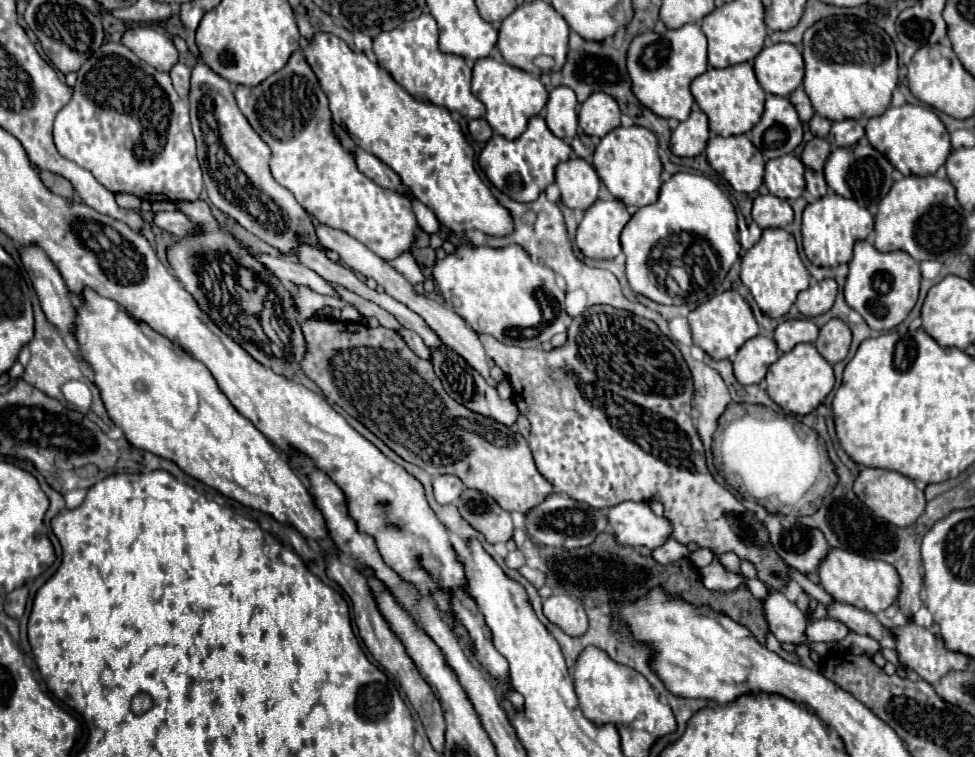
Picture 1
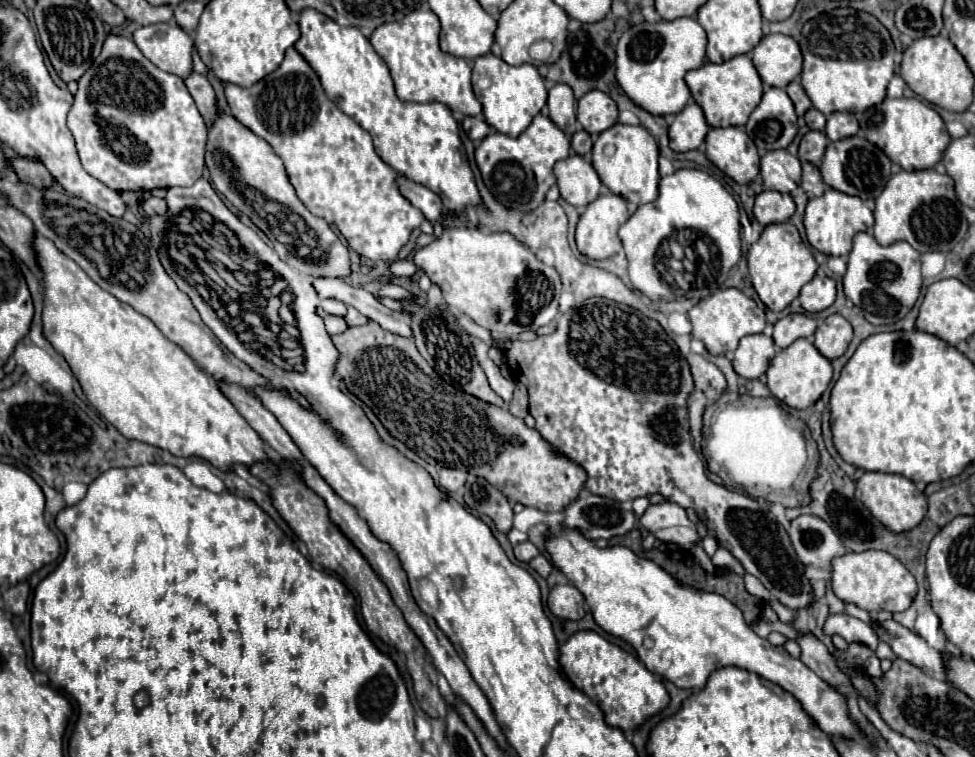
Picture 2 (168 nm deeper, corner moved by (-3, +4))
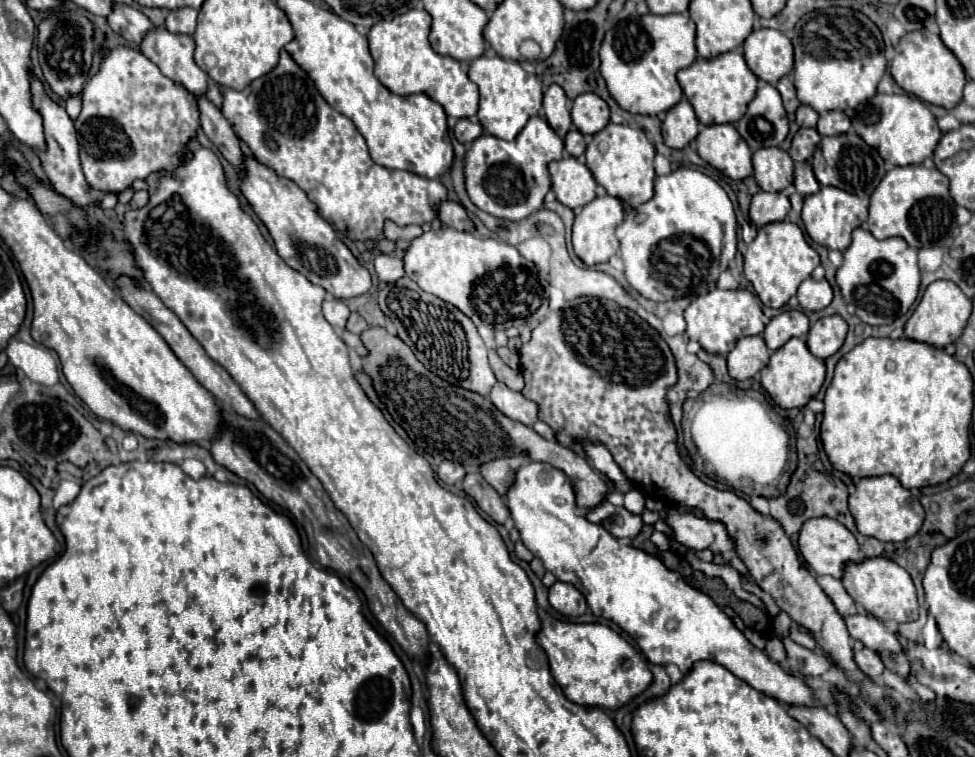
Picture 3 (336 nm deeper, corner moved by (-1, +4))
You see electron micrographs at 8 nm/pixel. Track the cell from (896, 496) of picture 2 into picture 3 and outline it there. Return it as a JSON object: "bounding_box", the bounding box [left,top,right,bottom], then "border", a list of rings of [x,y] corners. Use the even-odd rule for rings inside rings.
{"bounding_box":[849,476,925,542],"border":[[[895,476],[861,478],[857,482],[855,492],[849,496],[849,510],[853,512],[853,518],[861,534],[873,536],[883,542],[903,542],[915,536],[925,518],[919,500],[907,488],[903,488]]]}

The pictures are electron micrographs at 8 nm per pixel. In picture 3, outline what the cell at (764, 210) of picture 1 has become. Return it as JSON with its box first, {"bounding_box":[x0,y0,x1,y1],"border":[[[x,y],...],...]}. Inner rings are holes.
{"bounding_box":[749,192,791,228],"border":[[[757,192],[751,199],[749,219],[757,228],[785,220],[791,210],[791,202],[781,192]]]}

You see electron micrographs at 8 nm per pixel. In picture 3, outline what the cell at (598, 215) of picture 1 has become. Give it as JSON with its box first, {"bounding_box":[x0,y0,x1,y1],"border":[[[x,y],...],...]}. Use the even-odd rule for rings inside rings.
{"bounding_box":[573,182,623,266],"border":[[[597,182],[597,196],[589,202],[579,216],[575,216],[573,224],[573,250],[575,254],[587,264],[595,266],[599,262],[607,262],[619,250],[619,240],[615,236],[615,228],[623,222],[623,206],[619,198],[613,198],[599,182]]]}

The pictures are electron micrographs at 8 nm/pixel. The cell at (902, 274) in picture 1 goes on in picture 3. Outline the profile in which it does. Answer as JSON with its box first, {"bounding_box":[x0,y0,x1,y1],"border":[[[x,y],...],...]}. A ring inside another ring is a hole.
{"bounding_box":[837,228,921,326],"border":[[[857,228],[857,230],[853,230],[853,242],[845,250],[843,258],[845,258],[843,266],[837,270],[837,284],[841,288],[841,294],[843,294],[845,302],[855,306],[855,314],[865,324],[871,324],[871,326],[891,324],[893,320],[897,320],[899,316],[905,316],[909,312],[909,308],[913,306],[913,302],[919,294],[919,282],[921,282],[915,248],[905,244],[905,240],[901,240],[901,238],[877,240],[877,238],[873,238],[871,232],[863,230],[863,228]]]}

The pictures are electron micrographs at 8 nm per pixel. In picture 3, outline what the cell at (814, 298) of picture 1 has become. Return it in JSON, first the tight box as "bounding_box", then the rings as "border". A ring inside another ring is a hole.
{"bounding_box":[797,278,833,310],"border":[[[807,278],[797,290],[797,298],[803,310],[823,310],[831,304],[833,290],[825,278]]]}

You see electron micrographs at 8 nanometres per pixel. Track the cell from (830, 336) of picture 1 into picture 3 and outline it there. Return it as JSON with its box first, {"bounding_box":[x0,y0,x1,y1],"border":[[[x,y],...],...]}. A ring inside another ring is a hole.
{"bounding_box":[807,316,847,360],"border":[[[841,316],[819,318],[809,330],[807,346],[813,356],[825,360],[843,346],[845,336],[847,336],[847,322]]]}

